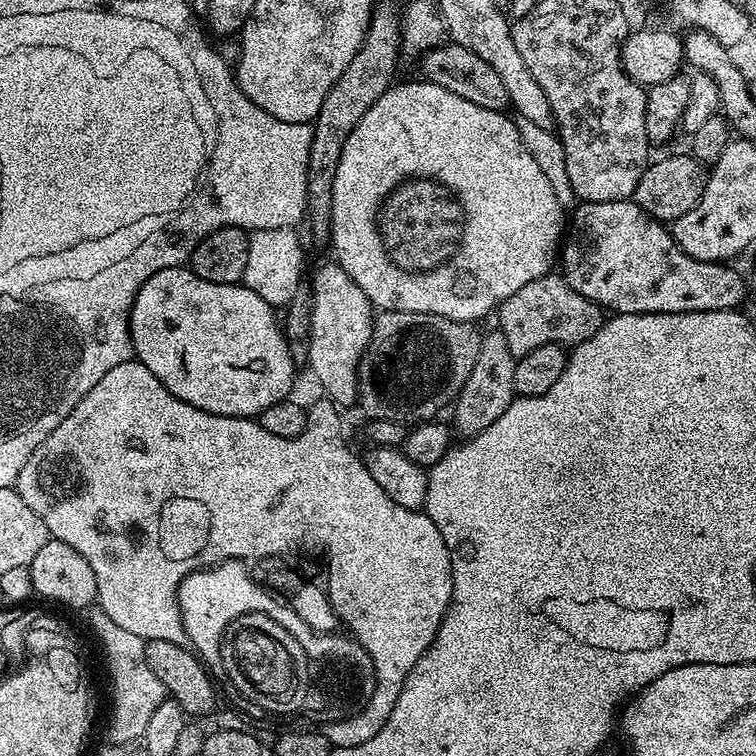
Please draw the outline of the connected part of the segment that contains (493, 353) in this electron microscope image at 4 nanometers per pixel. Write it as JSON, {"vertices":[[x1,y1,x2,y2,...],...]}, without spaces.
{"vertices":[[492,330,489,336,487,333,481,339,478,358,474,361,474,370,470,378,466,378,466,386,462,386,459,396,454,401,454,407,451,409,451,412,453,411,451,423,459,435,461,432,461,437,476,436,482,430,486,430,490,422,498,422,506,406,510,406,510,402,517,399,514,390,514,370,517,359,514,354,510,354,510,346,506,346,506,338,500,331]]}

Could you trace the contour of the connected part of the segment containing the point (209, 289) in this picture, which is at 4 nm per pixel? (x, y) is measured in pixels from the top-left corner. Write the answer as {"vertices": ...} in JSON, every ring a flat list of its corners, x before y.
{"vertices":[[188,266,158,270,158,274,146,278,144,285,131,297,128,329,135,359,146,366,174,398,182,398,182,402,198,410,219,416,256,418,266,406,289,399,291,392,288,391,298,368,292,362,277,309,243,283,206,282,206,278,198,278]]}

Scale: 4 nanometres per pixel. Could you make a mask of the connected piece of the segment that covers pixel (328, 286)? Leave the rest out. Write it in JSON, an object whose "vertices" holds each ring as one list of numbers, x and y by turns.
{"vertices":[[335,262,320,264,310,283,312,294,312,317,310,318,310,339,308,340,307,367,320,383,325,397,337,406,355,405,360,395,360,359,368,348,372,337,374,309,372,303,362,294,358,282,342,270]]}

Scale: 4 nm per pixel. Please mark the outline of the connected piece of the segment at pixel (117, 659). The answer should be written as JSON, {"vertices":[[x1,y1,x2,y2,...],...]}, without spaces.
{"vertices":[[99,608,91,609,88,615,90,615,90,626,102,648,112,684,112,704,108,728,106,736,104,736,105,743,119,741,128,744,135,743,143,739,151,715,158,710,161,702,167,699,167,692,162,686,162,682,146,666,146,642,144,640,138,638,136,634,122,629]]}

